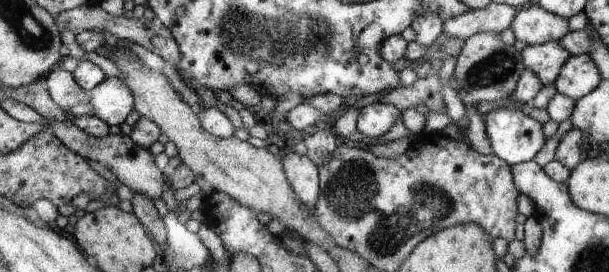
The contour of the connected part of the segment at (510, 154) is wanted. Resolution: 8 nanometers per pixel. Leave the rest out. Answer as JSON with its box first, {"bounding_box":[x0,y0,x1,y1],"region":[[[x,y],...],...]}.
{"bounding_box":[483,98,548,166],"region":[[[516,98],[514,100],[507,99],[503,106],[497,106],[483,115],[485,135],[487,135],[487,141],[490,143],[493,154],[510,166],[533,160],[533,157],[541,151],[548,139],[543,133],[542,124],[526,115],[522,110],[522,105],[525,103]]]}

